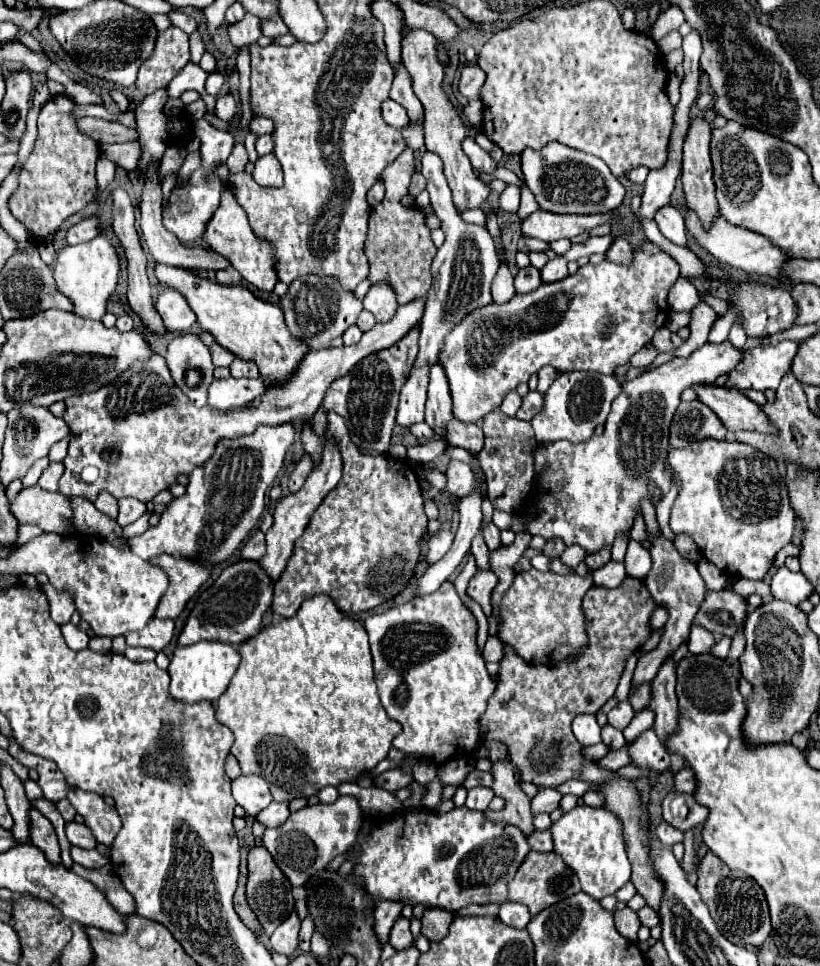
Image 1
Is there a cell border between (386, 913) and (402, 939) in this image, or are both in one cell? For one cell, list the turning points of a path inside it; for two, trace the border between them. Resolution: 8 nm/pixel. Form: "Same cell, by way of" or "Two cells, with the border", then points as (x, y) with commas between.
Two cells, with the border (388, 941), (391, 928), (393, 927), (393, 924), (397, 921), (397, 918), (400, 916)

